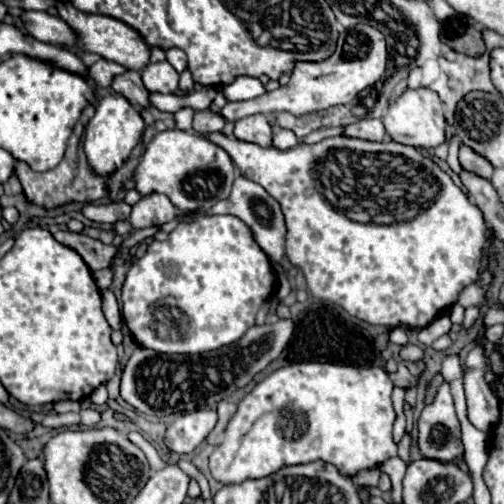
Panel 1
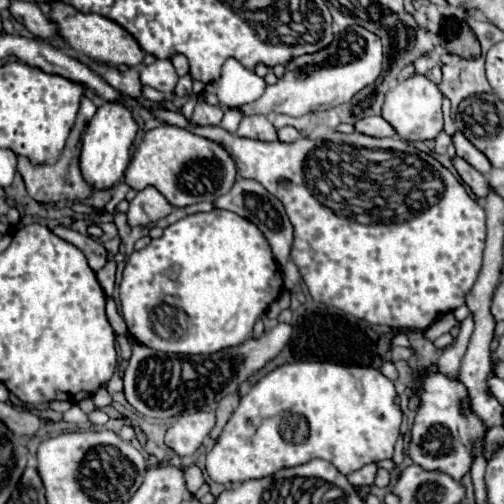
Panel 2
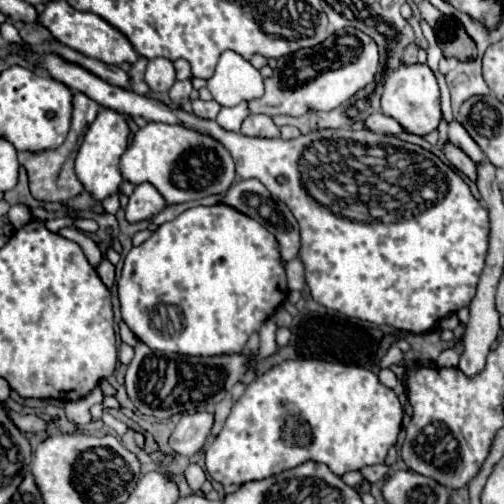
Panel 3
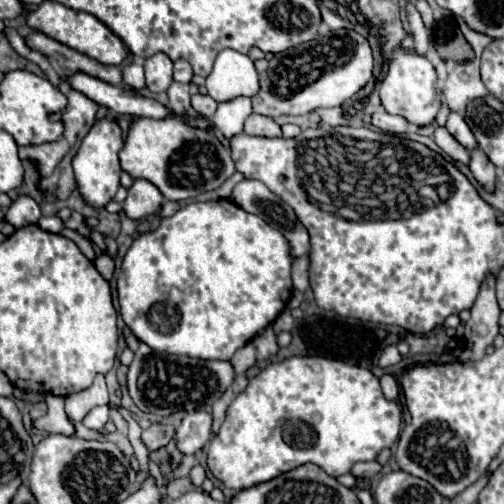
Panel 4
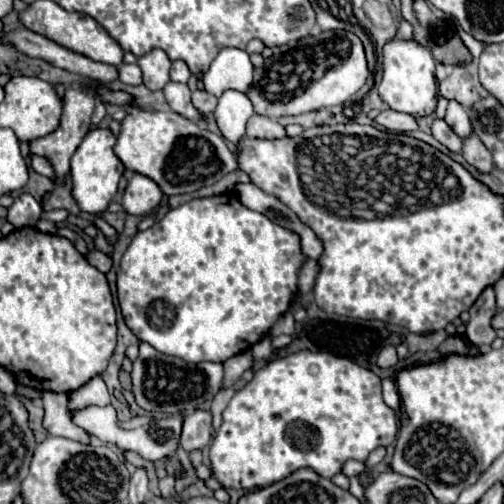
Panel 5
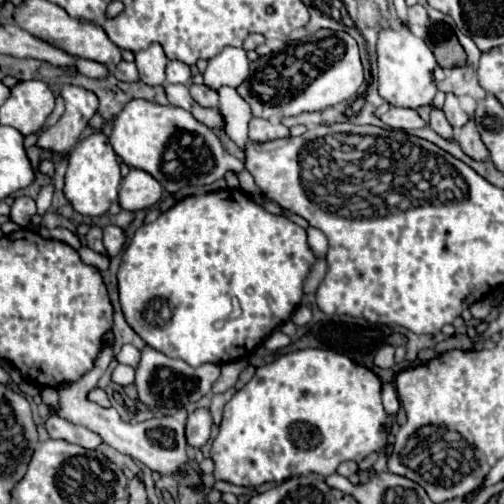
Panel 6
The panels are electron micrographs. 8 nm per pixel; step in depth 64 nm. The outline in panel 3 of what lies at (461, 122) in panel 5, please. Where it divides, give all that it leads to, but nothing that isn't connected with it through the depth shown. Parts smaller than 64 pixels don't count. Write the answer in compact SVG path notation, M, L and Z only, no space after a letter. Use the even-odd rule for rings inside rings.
M454 120L454 122L448 126L448 138L450 138L452 144L456 144L456 148L460 148L464 154L468 154L474 164L480 164L480 160L486 160L484 152L482 152L482 150L478 148L478 144L468 136L468 132L464 130L464 126L462 126L460 122Z

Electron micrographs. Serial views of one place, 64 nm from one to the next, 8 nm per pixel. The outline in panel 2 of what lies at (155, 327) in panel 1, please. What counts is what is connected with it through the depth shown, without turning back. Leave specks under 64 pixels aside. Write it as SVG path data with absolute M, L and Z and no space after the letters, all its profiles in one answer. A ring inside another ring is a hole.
M210 210L206 214L194 214L194 216L186 216L182 220L178 220L176 224L168 226L164 230L164 236L158 240L150 240L150 244L140 250L134 252L124 268L124 278L120 282L120 306L122 306L122 316L124 322L128 326L128 332L144 346L148 348L156 348L160 352L176 352L176 354L212 354L218 352L222 348L228 346L238 346L240 342L244 342L248 336L252 336L252 328L256 322L256 316L260 316L262 312L266 312L266 308L278 298L278 294L282 292L282 274L280 268L270 252L270 246L266 242L266 238L262 236L262 232L250 222L240 218L234 212L226 212L226 210Z

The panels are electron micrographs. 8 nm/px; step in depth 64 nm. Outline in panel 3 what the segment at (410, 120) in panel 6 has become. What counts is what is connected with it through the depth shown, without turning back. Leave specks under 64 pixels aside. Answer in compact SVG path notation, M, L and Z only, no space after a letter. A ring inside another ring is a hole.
M370 114L370 116L366 116L364 118L364 126L370 132L392 134L392 136L398 136L402 132L402 126L396 120L392 120L390 116L384 116L384 114Z

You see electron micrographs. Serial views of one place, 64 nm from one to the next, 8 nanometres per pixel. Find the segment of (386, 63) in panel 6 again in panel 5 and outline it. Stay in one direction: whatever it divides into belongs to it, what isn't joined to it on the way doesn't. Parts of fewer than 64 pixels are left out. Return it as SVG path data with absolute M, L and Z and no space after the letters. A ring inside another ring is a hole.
M394 38L384 46L384 74L382 82L378 86L380 98L396 112L408 112L410 116L424 118L430 116L436 110L438 104L438 84L436 84L436 74L434 74L434 58L432 54L416 44L414 40L406 42L402 38Z

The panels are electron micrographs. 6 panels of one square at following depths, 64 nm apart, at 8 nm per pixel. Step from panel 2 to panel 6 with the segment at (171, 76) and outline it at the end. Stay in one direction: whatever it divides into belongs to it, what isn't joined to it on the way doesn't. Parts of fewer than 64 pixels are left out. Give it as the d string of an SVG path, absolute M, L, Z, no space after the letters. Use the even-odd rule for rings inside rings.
M152 44L150 48L136 54L136 66L140 70L140 80L148 86L164 86L166 84L166 66L168 58L160 44Z

